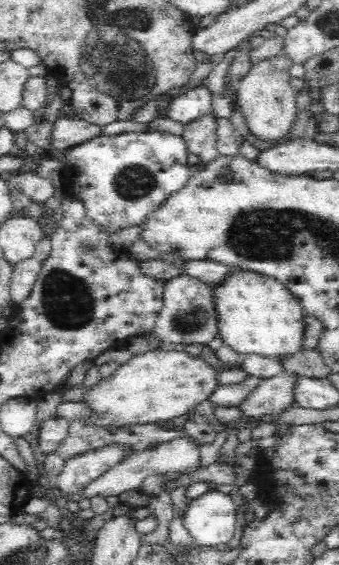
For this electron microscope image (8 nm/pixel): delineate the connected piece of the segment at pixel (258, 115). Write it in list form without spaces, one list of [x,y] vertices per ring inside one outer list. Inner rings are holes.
[[[282,51],[278,55],[269,56],[268,59],[260,59],[251,63],[249,71],[238,83],[237,106],[250,128],[250,132],[260,140],[268,142],[282,140],[290,132],[290,127],[296,120],[299,110],[295,101],[296,94],[290,85],[292,79],[290,71],[293,64],[293,61]]]

